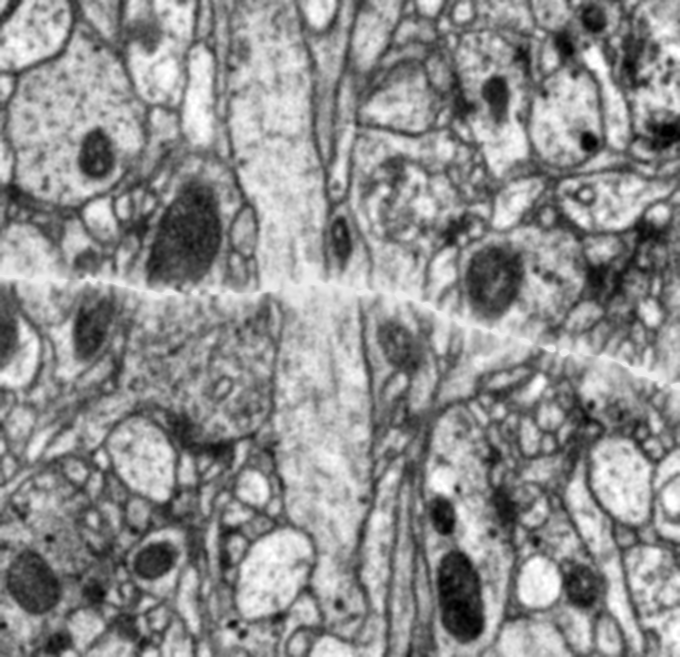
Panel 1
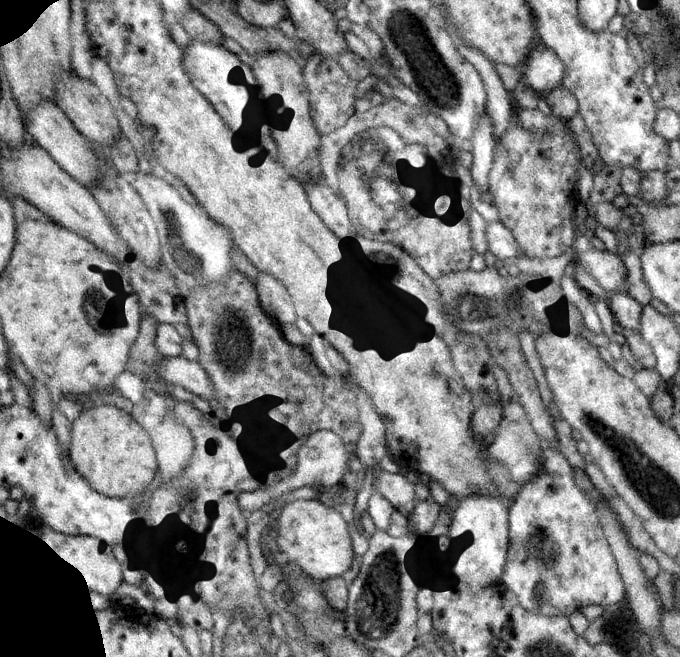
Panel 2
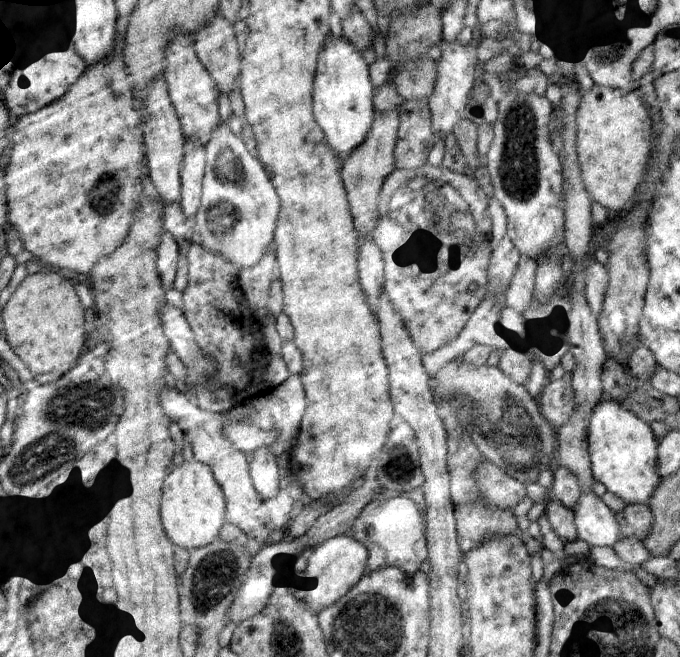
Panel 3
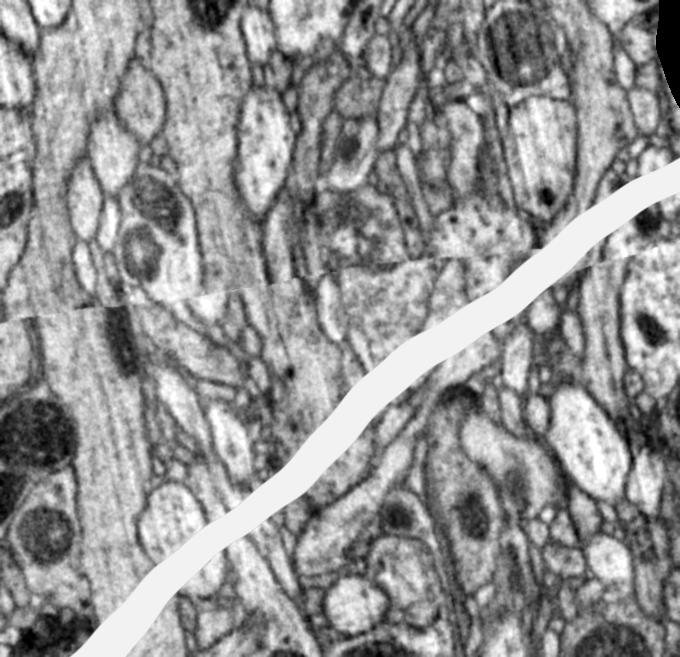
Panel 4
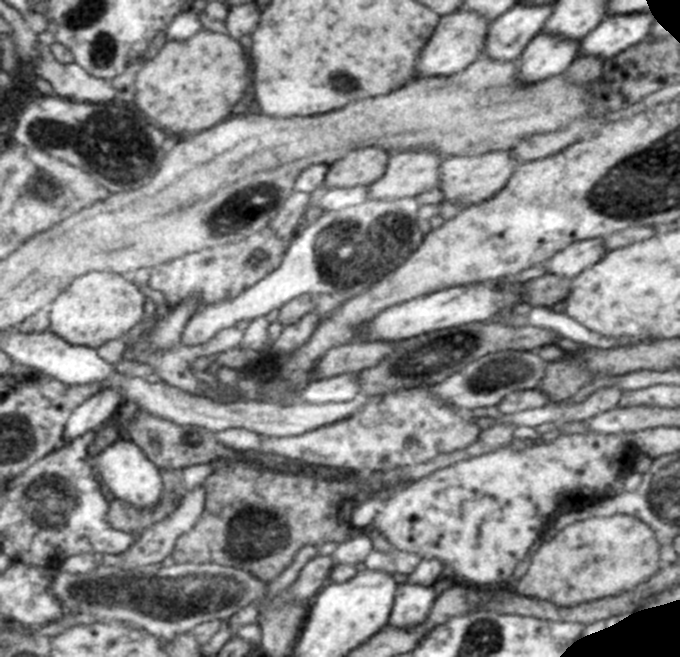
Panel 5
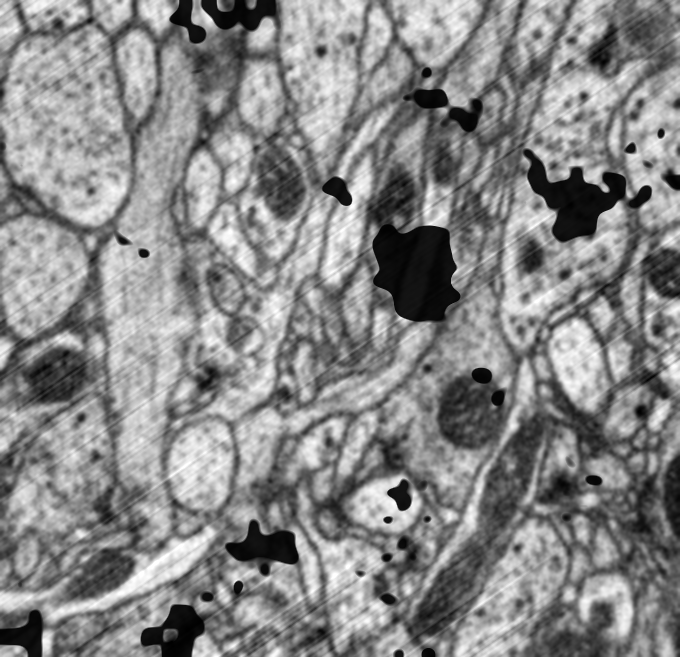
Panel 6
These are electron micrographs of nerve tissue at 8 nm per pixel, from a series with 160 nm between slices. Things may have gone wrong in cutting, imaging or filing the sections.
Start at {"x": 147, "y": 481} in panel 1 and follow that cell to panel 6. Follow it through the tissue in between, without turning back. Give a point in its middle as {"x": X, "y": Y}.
{"x": 201, "y": 465}

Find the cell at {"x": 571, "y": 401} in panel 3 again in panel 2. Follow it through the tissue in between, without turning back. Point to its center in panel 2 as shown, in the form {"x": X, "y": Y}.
{"x": 608, "y": 269}

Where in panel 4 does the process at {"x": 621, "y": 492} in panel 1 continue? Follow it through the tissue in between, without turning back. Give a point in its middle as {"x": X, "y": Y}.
{"x": 584, "y": 439}

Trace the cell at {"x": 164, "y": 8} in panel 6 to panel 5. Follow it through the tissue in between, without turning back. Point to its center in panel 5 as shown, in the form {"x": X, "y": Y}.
{"x": 509, "y": 35}

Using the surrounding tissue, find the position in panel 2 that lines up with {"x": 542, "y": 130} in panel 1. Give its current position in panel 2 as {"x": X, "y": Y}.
{"x": 460, "y": 39}

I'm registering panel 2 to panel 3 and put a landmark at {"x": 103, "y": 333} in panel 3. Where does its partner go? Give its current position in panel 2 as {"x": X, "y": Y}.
{"x": 164, "y": 434}

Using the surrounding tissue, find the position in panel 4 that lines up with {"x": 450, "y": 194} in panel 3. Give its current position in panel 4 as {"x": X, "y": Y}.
{"x": 366, "y": 202}

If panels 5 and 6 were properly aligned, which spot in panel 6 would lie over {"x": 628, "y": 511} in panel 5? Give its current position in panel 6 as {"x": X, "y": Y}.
{"x": 626, "y": 87}

